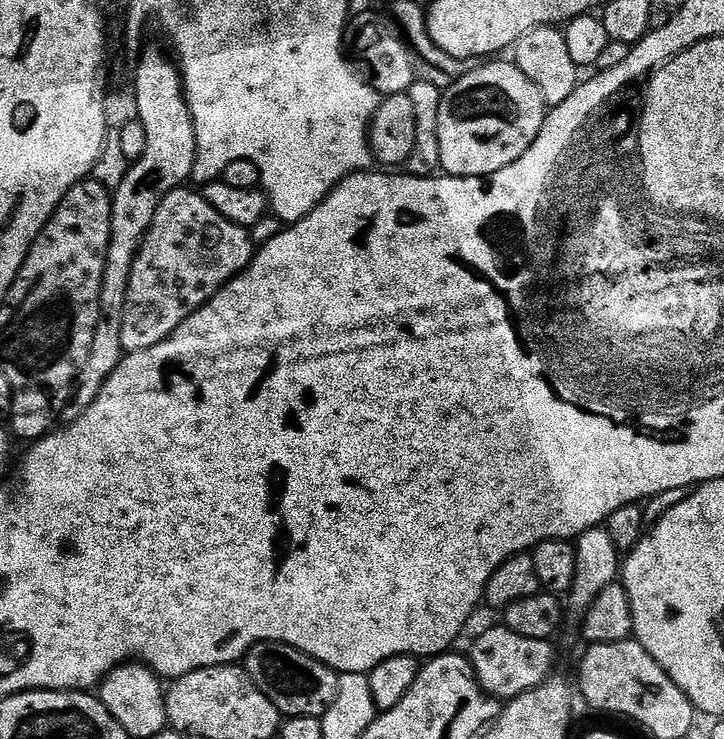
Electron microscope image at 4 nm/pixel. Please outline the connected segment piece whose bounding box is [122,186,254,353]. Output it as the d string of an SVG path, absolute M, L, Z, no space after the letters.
M188 186L175 188L158 206L154 220L148 227L136 257L132 262L132 269L128 275L128 301L124 304L122 318L122 346L125 353L137 352L158 342L162 342L190 314L194 314L216 292L219 292L228 281L233 280L239 272L248 267L254 255L254 243L249 229L242 228L222 218L210 202L204 200L199 191Z

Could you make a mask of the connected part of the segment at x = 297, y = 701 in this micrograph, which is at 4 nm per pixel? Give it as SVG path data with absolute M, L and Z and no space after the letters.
M256 644L246 657L248 677L274 702L281 717L318 716L323 717L334 698L338 698L338 682L341 673L330 666L307 656L302 650L285 644Z

